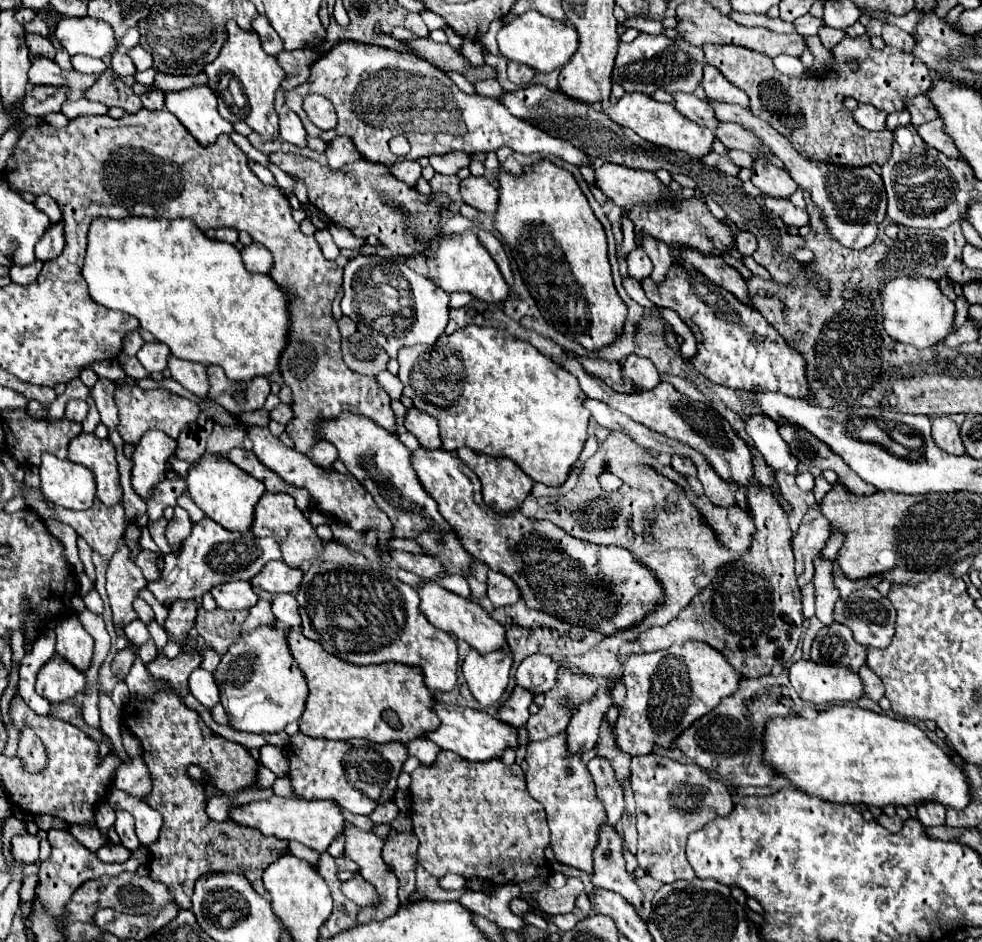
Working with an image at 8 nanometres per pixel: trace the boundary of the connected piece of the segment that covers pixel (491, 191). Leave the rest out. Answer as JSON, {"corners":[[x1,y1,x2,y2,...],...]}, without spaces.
{"corners":[[474,177,460,181,460,195,462,201,472,205,482,213,496,213,498,205,498,189,486,177]]}

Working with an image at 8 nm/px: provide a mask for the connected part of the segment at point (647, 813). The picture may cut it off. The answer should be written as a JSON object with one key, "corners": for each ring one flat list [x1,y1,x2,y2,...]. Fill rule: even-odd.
{"corners":[[640,755,640,757,632,757,630,761,630,771,632,771,632,793,636,799,636,827,638,827,638,865,656,881,662,883,672,883,678,879,694,879,694,871,690,867,690,863,686,861,686,839,690,833,698,831,700,827,704,827,708,821,712,821,714,817,722,817,728,815,734,809,734,801,730,791,726,789,724,783,720,783,718,779,712,779,708,775,708,771,700,769,696,763,680,763,662,755]]}

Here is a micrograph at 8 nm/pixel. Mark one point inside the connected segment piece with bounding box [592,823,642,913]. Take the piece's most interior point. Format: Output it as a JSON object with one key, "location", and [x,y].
{"location":[610,872]}

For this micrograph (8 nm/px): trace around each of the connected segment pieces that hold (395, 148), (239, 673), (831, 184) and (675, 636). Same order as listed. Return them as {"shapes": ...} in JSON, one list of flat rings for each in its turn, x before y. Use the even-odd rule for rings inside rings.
{"shapes":[[[397,135,389,141,390,151,398,156,404,156,409,152,410,146,404,135]],[[260,625,238,637,222,655,214,679,232,729,248,733,278,733,288,723,300,719,308,697,308,683,304,681,304,673,300,673,296,661,292,661,292,653,288,653,286,637,288,629,284,627],[238,659,246,659,244,665,238,665]],[[710,101,710,105,714,107,714,113,716,117,720,117,720,121,736,121,744,129,754,131,772,149,772,153,786,163,790,177,798,183,798,187,808,191,814,203,824,211,828,231,832,233,836,241,840,241,844,247,850,247,850,249,864,249,876,239,878,225,886,217,886,193,884,193,882,177,874,173,872,167,868,165,864,167,842,165,840,167,840,165,832,165,824,161,810,161,804,155,796,153,796,149,792,149,792,143,780,133,776,133,776,129,772,129,766,121,752,115,750,109,744,109,740,105,728,105,728,103,724,105,718,101]],[[752,477,752,489,748,489,748,507,756,521,756,537,752,537,748,553,734,555,732,561,722,565,716,577,692,599,692,605,680,611,680,617,674,617,664,627,640,633,636,641,642,651,648,653,668,649,674,643,702,641,720,651,742,677,768,675,794,655,804,615,800,587,794,577,792,531,772,489,756,477]]]}

